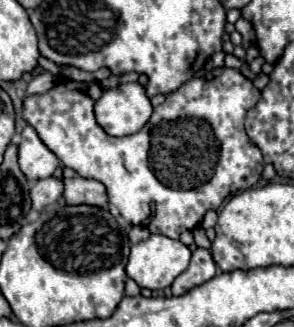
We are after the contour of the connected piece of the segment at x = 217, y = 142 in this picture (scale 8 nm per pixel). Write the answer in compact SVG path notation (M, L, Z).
M220 69L222 73L214 75L214 79L190 79L182 83L162 105L158 105L156 115L152 115L152 119L138 133L128 137L112 137L96 123L94 103L102 95L98 81L58 81L46 93L28 95L22 105L22 119L36 129L38 137L66 167L74 169L80 177L100 181L106 187L108 203L112 203L130 225L144 223L150 211L154 211L156 217L148 229L152 233L178 239L180 233L198 227L204 213L208 209L218 209L228 195L256 185L264 167L260 149L244 131L246 113L258 103L260 91L238 69Z

